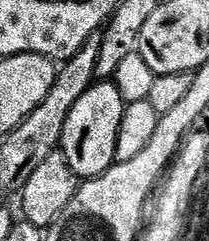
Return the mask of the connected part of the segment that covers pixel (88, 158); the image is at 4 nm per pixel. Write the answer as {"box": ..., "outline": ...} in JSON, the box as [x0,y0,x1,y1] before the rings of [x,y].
{"box":[60,81,126,180],"outline":[[[98,81],[72,105],[72,113],[68,113],[68,121],[64,121],[60,150],[68,157],[68,165],[72,165],[79,180],[96,179],[114,166],[116,136],[120,133],[126,104],[113,81]]]}

